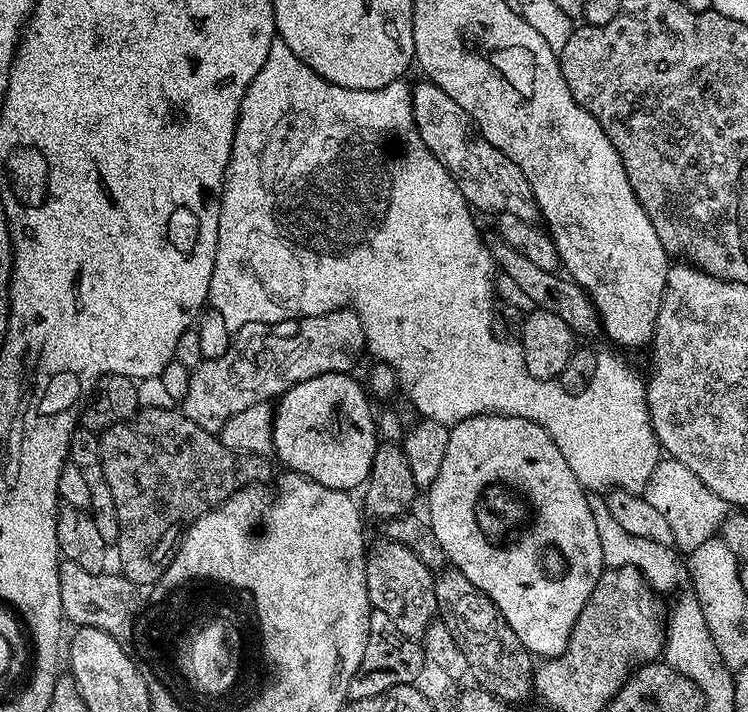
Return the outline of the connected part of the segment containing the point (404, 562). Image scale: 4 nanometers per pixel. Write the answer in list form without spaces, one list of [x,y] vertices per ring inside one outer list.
[[[384,538],[381,544],[367,549],[364,557],[368,601],[375,611],[386,614],[403,636],[420,638],[437,619],[436,581],[433,569],[427,568],[406,546]]]

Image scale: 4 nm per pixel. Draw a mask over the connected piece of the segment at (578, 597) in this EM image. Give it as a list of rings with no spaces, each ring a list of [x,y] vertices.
[[[485,414],[482,416],[471,416],[462,422],[451,425],[448,434],[448,445],[446,446],[446,458],[442,461],[442,467],[438,469],[438,478],[426,489],[428,496],[428,512],[426,519],[434,530],[434,538],[442,546],[447,563],[457,568],[482,594],[486,594],[498,606],[502,618],[510,622],[510,630],[518,634],[522,646],[531,652],[536,658],[551,658],[560,656],[566,650],[568,640],[572,637],[574,622],[578,622],[578,614],[586,606],[590,594],[594,594],[594,586],[598,586],[600,575],[606,571],[603,560],[602,547],[598,538],[598,530],[594,524],[594,514],[591,513],[589,504],[589,493],[574,478],[574,470],[566,466],[566,458],[562,458],[562,450],[550,438],[550,434],[540,424],[527,420],[521,416],[497,416]]]

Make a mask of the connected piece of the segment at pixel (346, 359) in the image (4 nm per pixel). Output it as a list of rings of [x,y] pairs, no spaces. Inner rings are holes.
[[[339,308],[321,316],[304,316],[295,321],[293,332],[288,332],[284,324],[263,324],[250,322],[246,326],[235,329],[234,346],[216,360],[205,359],[197,368],[191,369],[190,390],[182,401],[182,411],[190,422],[198,422],[208,432],[219,433],[220,427],[234,414],[246,410],[246,406],[271,401],[288,392],[298,382],[306,382],[310,378],[318,378],[331,372],[351,373],[352,367],[364,356],[365,339],[362,322],[358,314],[350,308]]]

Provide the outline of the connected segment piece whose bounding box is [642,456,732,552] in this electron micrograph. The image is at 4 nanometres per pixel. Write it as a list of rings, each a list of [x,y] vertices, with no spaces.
[[[669,456],[656,464],[642,495],[669,523],[673,543],[682,552],[699,551],[705,542],[719,533],[719,528],[732,510],[732,506],[706,487],[692,470]]]

